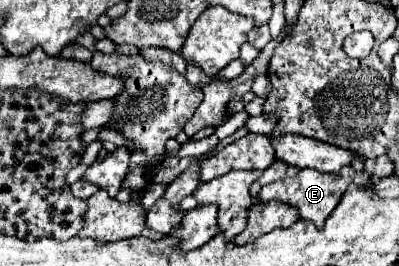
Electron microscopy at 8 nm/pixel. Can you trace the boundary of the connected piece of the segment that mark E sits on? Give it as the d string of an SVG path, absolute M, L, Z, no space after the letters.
M345 166L340 172L332 172L332 174L322 174L322 172L312 170L312 168L304 168L294 178L286 178L284 182L278 180L278 182L272 182L272 184L264 186L262 192L260 192L260 198L274 198L274 200L280 200L280 202L286 202L286 204L294 206L298 210L300 218L314 222L316 228L320 230L324 226L324 220L330 216L330 212L340 202L342 194L353 182L353 176L355 175L355 170L350 166Z

